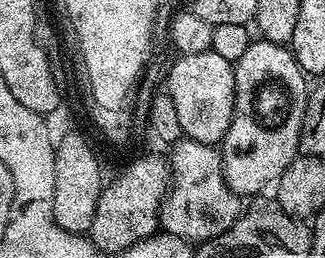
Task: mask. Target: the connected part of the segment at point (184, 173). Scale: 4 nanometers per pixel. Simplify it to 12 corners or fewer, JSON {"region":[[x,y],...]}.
{"region":[[174,141],[161,228],[192,242],[239,221],[218,147]]}

